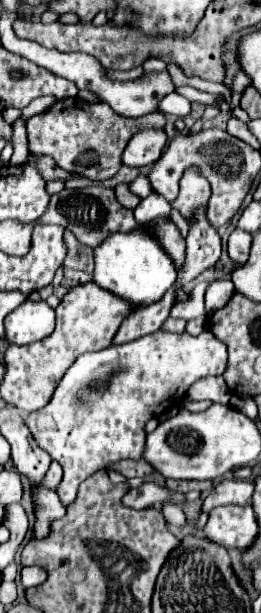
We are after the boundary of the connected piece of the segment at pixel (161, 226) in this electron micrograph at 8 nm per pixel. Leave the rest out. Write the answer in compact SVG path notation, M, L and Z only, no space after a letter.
M156 220L156 222L152 224L152 228L154 228L154 232L156 232L160 244L164 246L164 250L172 256L174 264L180 266L182 260L184 260L186 242L184 242L184 238L180 236L178 228L176 228L170 220Z

